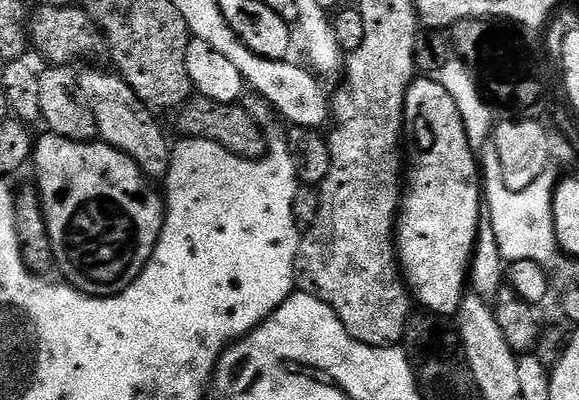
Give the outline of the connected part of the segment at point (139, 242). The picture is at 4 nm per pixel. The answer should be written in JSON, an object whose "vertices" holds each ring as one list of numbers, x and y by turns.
{"vertices":[[43,132,43,135,38,135,37,141,33,146,33,167,35,166,35,170,39,173,39,186,37,185,37,193,43,204,43,214,47,217,47,227,49,228,49,240,53,244,53,252,55,253,55,264,58,270,58,273,63,273,68,283,74,286,76,290,81,294,88,294,91,298,112,298,114,294,119,294,125,288,129,288,129,284,133,284,133,280,137,280,137,276,142,272,145,268,145,264,148,260,153,256,153,252,155,251,155,245,157,244,157,240,161,236,161,232,163,231,163,216,165,213,165,202,162,197,159,198,155,195,155,190,152,183,149,181,146,174,144,174,143,169,141,169,138,164,135,163,133,159,129,156,125,156,122,154,120,150,115,150,111,146,107,145,106,142,102,140,92,140,89,142,74,142,73,140,69,140,68,138,62,138,61,136,57,136,56,134,52,134,50,132]]}

